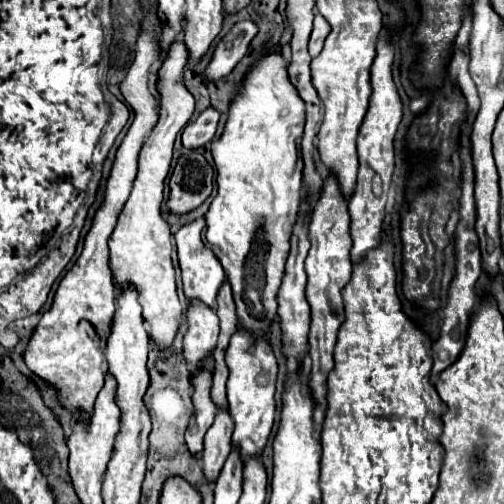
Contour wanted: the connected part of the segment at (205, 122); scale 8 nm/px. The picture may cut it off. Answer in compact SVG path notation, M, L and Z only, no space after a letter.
M208 107L206 111L202 111L198 115L198 119L190 121L184 131L182 131L182 145L186 149L198 149L206 143L212 141L214 133L216 133L216 125L218 125L218 111L214 111L212 107Z

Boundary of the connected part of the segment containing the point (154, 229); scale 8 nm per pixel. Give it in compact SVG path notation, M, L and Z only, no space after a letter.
M174 41L158 69L156 89L160 95L160 121L146 139L140 151L140 169L134 179L134 189L118 217L118 225L110 235L110 269L114 271L114 281L118 285L134 283L138 289L138 303L142 305L142 317L150 323L148 335L156 341L160 349L172 345L180 323L180 301L176 295L176 279L172 265L172 241L170 225L160 213L164 197L164 179L172 163L172 147L176 135L190 121L194 113L194 95L184 83L184 69L188 65L188 47L184 41Z

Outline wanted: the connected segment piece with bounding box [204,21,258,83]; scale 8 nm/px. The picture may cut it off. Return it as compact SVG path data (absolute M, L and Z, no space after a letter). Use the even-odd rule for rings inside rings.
M238 21L232 29L218 41L214 55L204 71L204 81L212 83L212 79L226 77L236 63L244 57L250 41L258 33L258 27L252 21Z

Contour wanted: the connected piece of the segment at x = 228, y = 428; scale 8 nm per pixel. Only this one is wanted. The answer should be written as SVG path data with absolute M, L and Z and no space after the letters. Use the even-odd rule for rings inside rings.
M220 407L214 425L208 429L204 437L204 451L202 451L202 463L204 463L204 475L210 483L216 481L216 477L222 471L222 465L232 449L232 429L234 423L230 419L230 409Z

